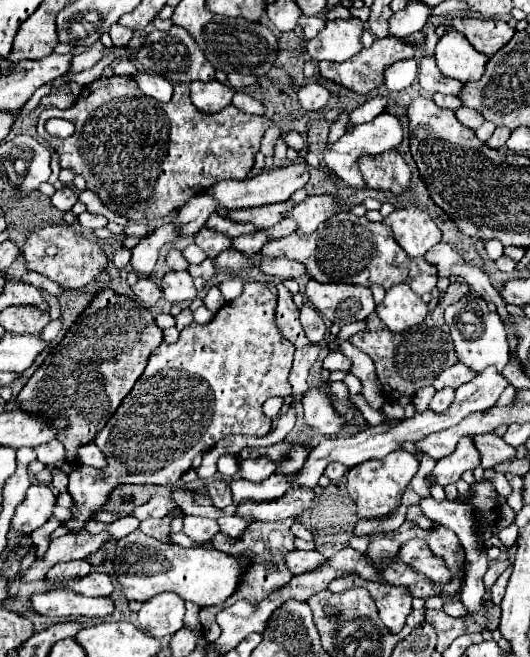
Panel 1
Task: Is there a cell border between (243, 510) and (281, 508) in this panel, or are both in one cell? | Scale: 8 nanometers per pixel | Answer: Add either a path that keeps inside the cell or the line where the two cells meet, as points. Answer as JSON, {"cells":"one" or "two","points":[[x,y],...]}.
{"cells":"one","points":[[262,510]]}

